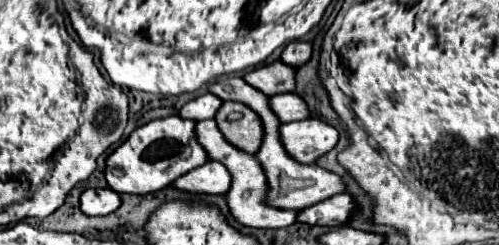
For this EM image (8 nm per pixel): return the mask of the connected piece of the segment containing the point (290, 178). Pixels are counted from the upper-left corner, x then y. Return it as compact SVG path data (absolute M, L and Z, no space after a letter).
M275 128L271 134L263 132L263 144L255 154L257 154L257 162L267 178L267 188L269 188L267 190L267 204L273 208L301 210L301 208L307 208L315 202L321 202L333 194L339 194L345 188L337 174L323 170L319 166L313 166L313 164L301 166L301 164L295 164L295 160L287 158L281 144L279 144L279 138L275 136Z

